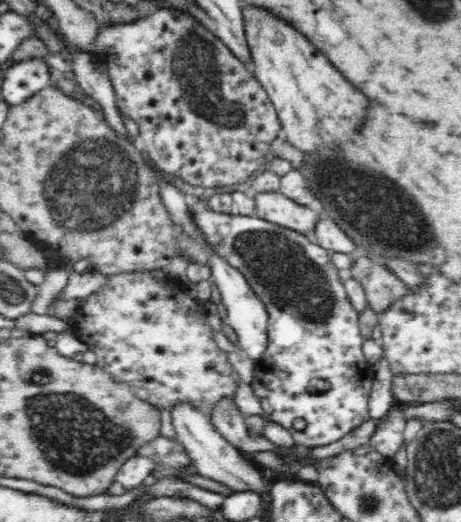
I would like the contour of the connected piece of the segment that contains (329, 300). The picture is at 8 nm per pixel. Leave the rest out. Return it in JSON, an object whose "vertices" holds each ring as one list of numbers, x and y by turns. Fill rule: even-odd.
{"vertices":[[208,205,202,211,190,212,196,228,206,238,211,250,243,273,267,307,268,347,260,359,254,360,255,376,250,383,264,410,263,421,282,425,293,435,298,448,308,449,337,442,370,420,368,400,374,371,363,354,364,339,360,336,358,313,350,303,338,269,331,262,330,251,320,247,311,237,269,223,257,215,218,213],[296,419,304,419,306,427,296,430]]}

